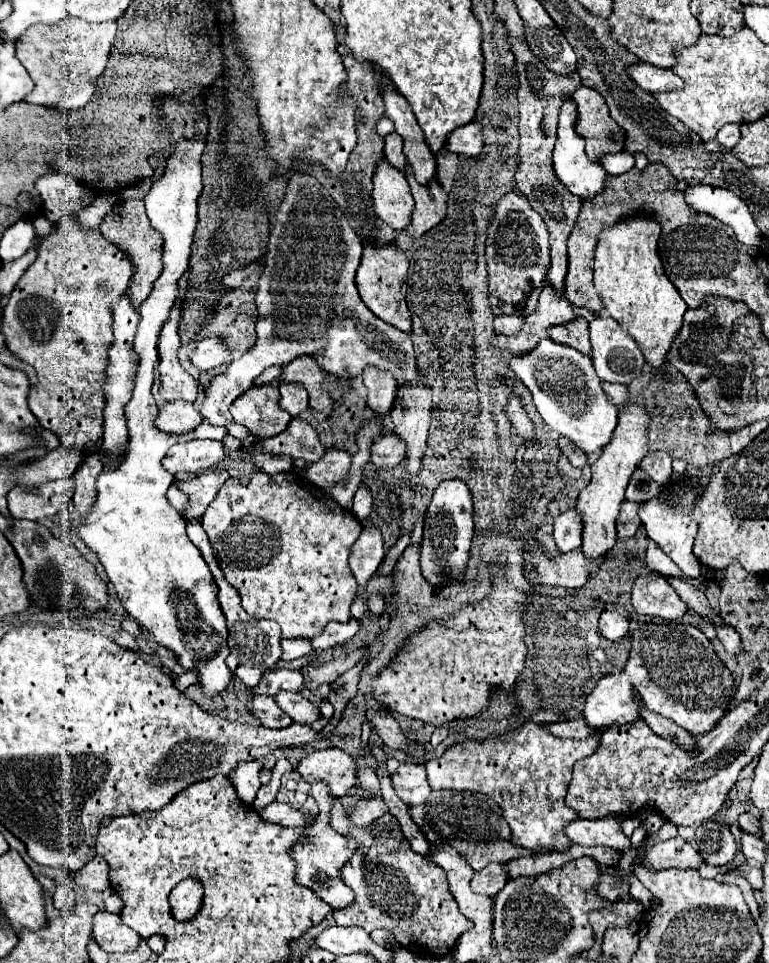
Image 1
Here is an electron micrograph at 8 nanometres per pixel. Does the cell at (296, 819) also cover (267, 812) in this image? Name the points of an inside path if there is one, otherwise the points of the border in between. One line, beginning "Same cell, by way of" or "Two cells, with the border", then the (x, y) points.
Same cell, by way of (282, 814)

